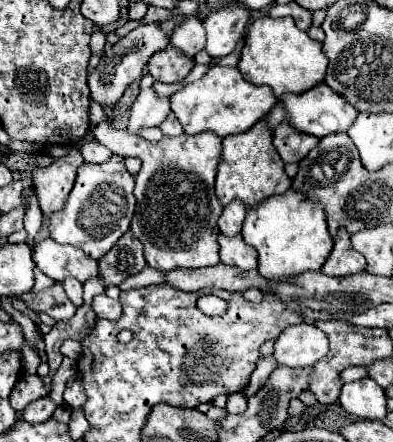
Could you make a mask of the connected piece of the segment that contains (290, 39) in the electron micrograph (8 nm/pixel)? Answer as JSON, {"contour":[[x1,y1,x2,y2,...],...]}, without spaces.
{"contour":[[262,16,252,22,246,34,246,46,242,48,238,62,238,70,250,84,270,86,276,98,284,94,302,94,314,88,324,80,326,68,328,58,320,42,312,40,304,30,296,28,292,18,274,20,270,16]]}

